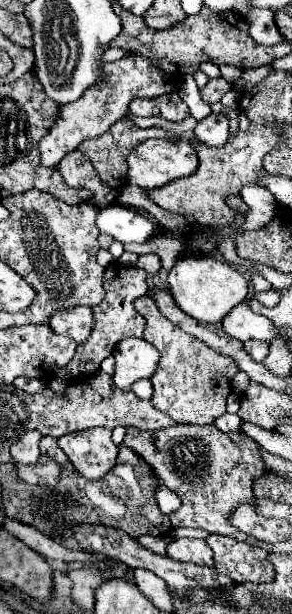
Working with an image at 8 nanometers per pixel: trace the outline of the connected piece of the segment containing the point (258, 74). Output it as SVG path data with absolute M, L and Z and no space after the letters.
M269 66L249 68L249 70L245 70L245 72L243 72L241 80L235 84L235 90L237 90L237 92L243 92L243 88L245 88L245 90L251 90L257 82L261 82L263 78L267 78L271 72L273 72L273 70L271 70Z

